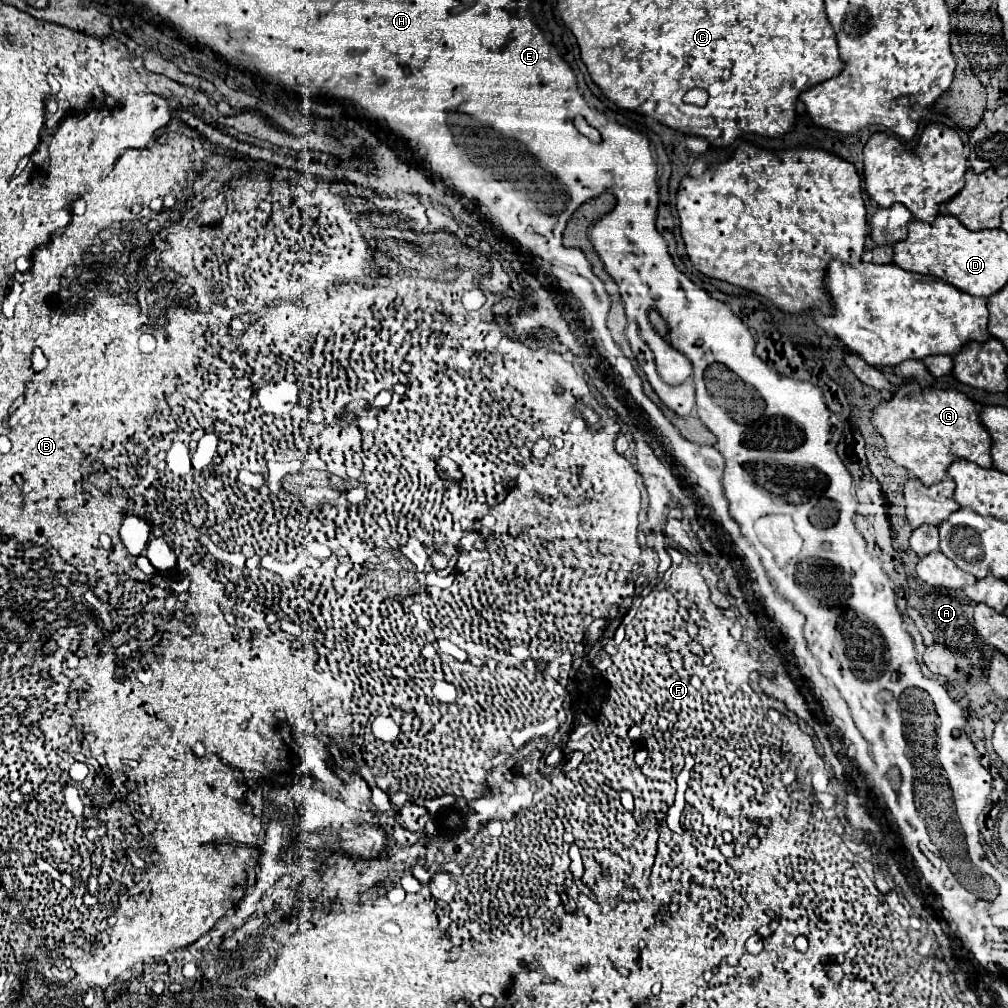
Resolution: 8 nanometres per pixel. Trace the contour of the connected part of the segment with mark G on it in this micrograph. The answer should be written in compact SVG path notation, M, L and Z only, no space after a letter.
M919 383L903 385L889 401L873 411L873 425L887 443L887 455L901 467L909 469L923 485L935 485L947 477L953 461L965 459L979 467L993 467L993 439L979 419L975 403L953 389L921 389Z

